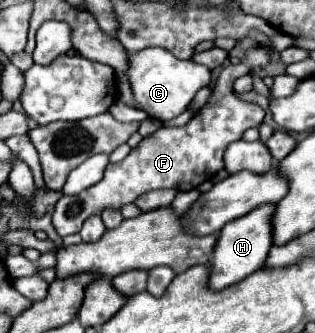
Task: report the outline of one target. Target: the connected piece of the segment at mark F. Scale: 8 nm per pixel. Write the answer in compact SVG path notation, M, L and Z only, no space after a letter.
M278 32L268 40L268 44L258 44L258 46L246 50L246 56L242 62L238 62L236 66L230 64L222 70L222 74L216 82L216 88L212 92L212 98L200 110L200 114L196 118L192 118L186 126L182 126L182 128L162 126L152 136L144 138L122 162L108 164L104 170L104 178L98 184L86 188L84 192L76 194L76 196L62 196L56 202L56 210L52 216L56 232L60 236L76 234L76 232L80 232L80 228L88 216L100 214L106 208L120 210L122 206L134 202L144 192L158 190L158 188L192 190L192 188L200 186L204 180L210 180L218 170L224 168L222 156L224 156L224 150L228 148L228 144L240 140L248 128L256 128L264 120L264 110L258 104L244 102L234 94L234 90L232 90L234 80L256 68L268 66L272 52L282 52L290 46L292 46L292 38Z

